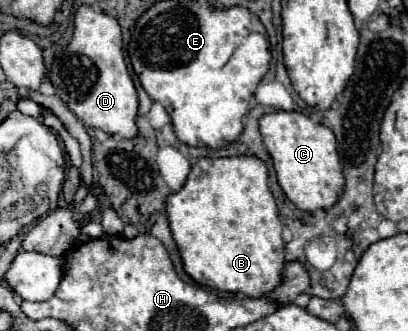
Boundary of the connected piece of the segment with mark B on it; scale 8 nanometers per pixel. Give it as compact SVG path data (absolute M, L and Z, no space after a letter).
M253 156L201 158L185 186L167 198L167 216L185 272L199 284L261 298L283 282L283 222L267 186L269 170Z

